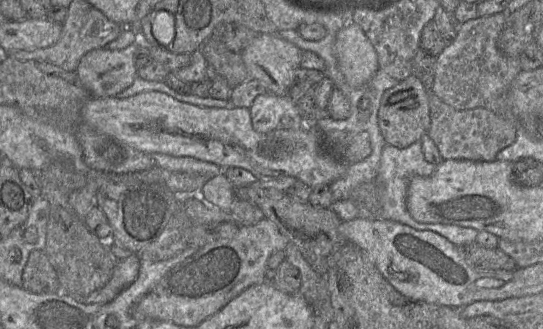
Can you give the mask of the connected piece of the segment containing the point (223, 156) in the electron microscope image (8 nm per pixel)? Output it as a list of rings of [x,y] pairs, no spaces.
[[[157,91],[143,92],[125,99],[120,99],[117,97],[103,97],[103,98],[91,97],[81,109],[81,121],[89,125],[90,127],[92,127],[98,133],[105,134],[112,138],[115,138],[125,144],[128,144],[134,149],[145,152],[147,154],[163,153],[163,154],[168,154],[176,157],[189,156],[202,161],[214,163],[224,169],[227,169],[230,167],[239,167],[250,171],[258,179],[270,179],[270,178],[280,177],[280,176],[293,176],[303,181],[308,186],[315,188],[316,186],[321,184],[330,185],[332,182],[342,177],[346,173],[348,168],[348,165],[336,159],[335,157],[333,157],[332,155],[330,155],[324,150],[322,145],[321,133],[314,126],[310,125],[310,123],[306,123],[304,127],[298,130],[278,129],[268,133],[259,133],[253,129],[251,113],[249,108],[234,107],[234,106],[230,106],[228,108],[200,107],[193,104],[180,102],[163,92],[157,92]]]

